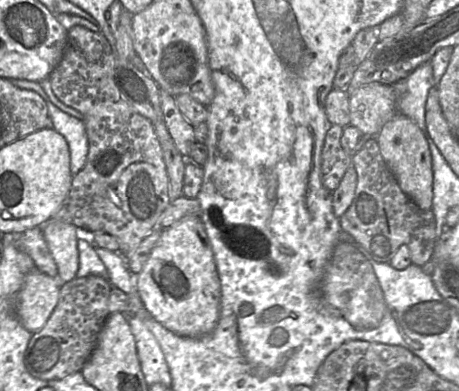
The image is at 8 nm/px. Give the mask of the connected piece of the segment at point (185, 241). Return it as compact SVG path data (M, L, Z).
M187 216L162 230L159 241L138 275L138 291L144 306L155 320L175 334L197 338L214 330L220 315L221 282L211 243L200 216Z

